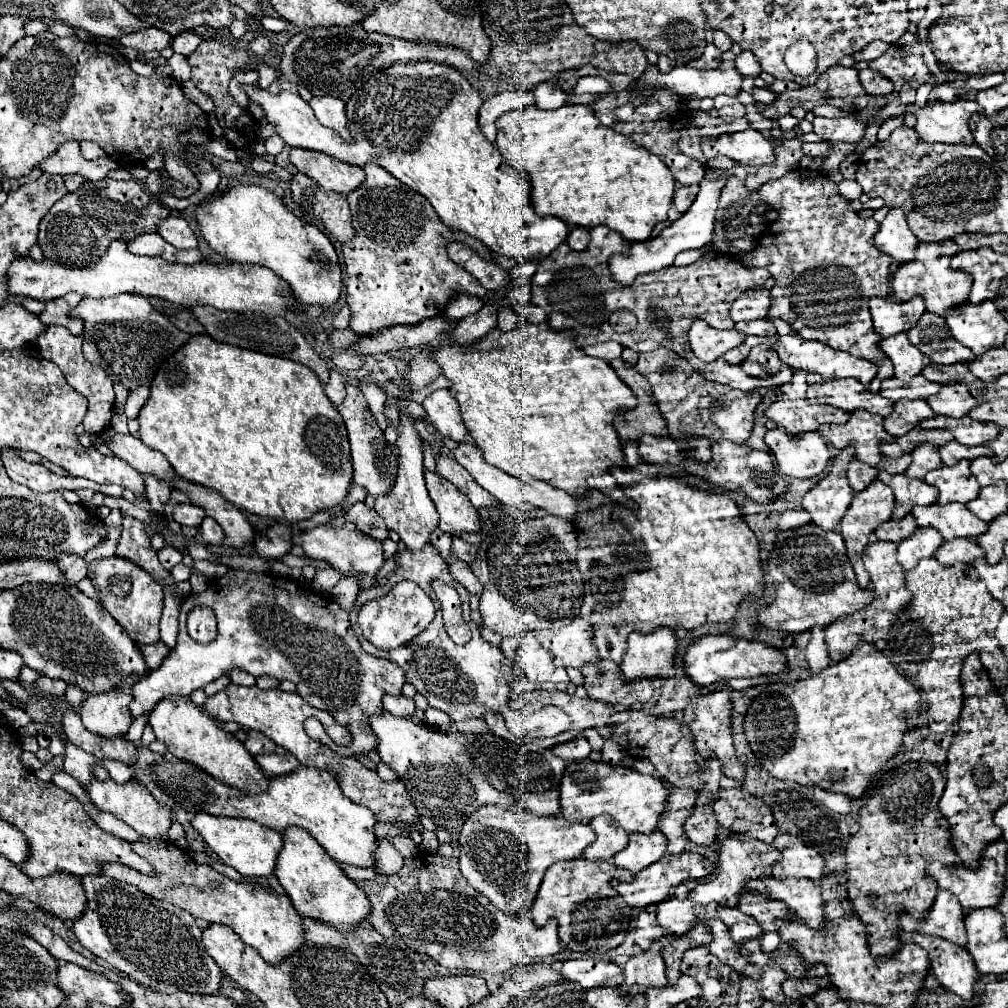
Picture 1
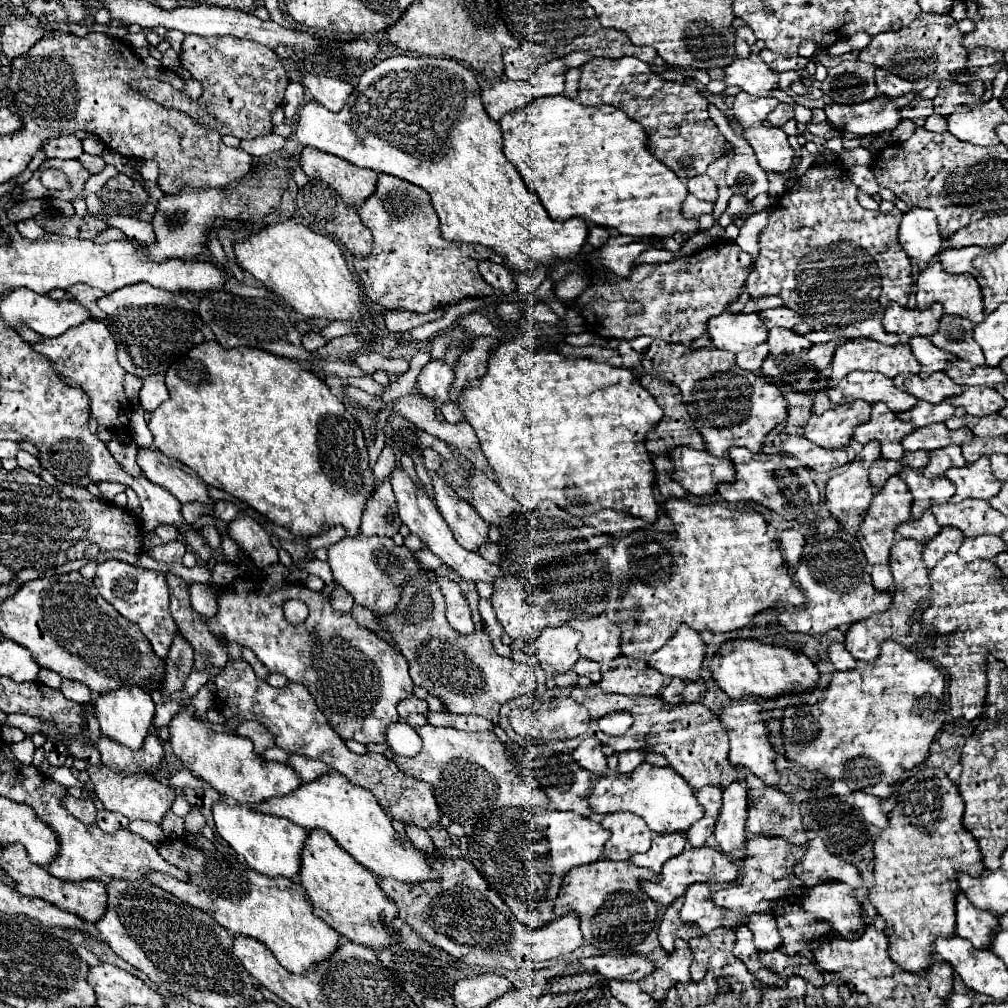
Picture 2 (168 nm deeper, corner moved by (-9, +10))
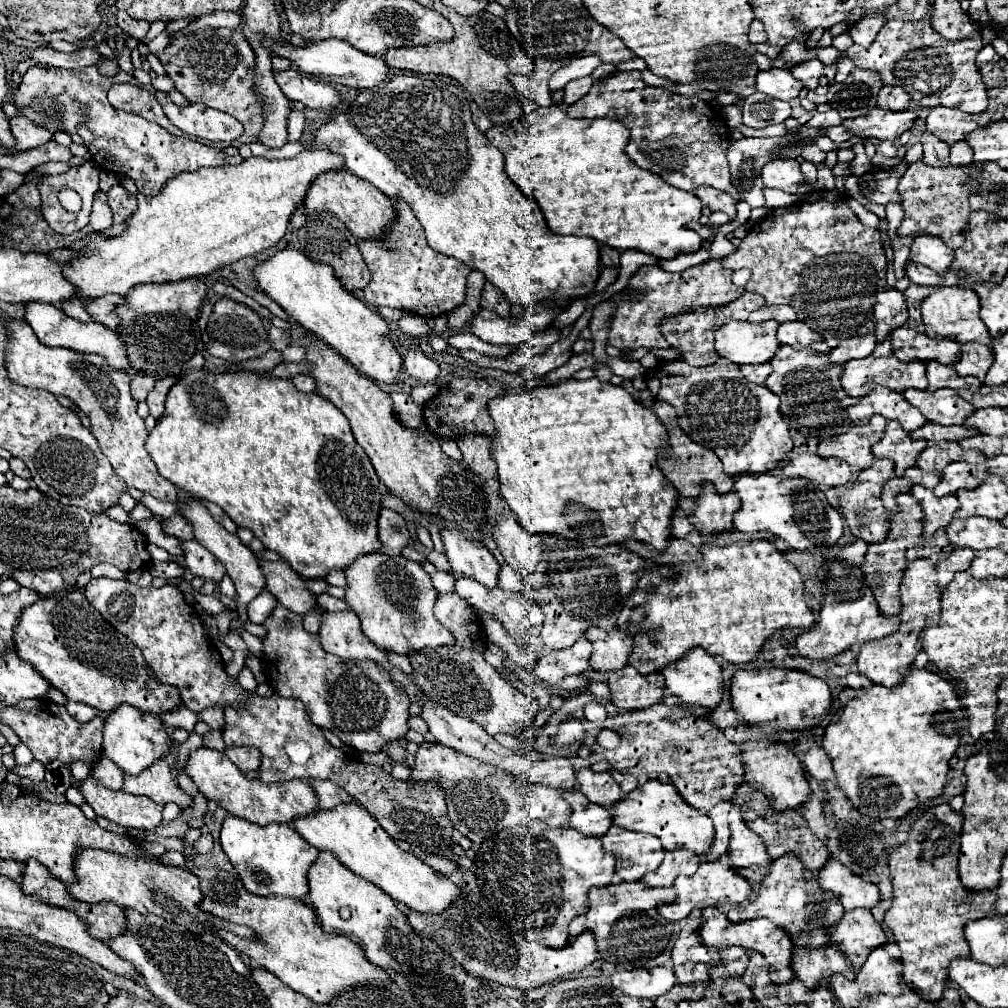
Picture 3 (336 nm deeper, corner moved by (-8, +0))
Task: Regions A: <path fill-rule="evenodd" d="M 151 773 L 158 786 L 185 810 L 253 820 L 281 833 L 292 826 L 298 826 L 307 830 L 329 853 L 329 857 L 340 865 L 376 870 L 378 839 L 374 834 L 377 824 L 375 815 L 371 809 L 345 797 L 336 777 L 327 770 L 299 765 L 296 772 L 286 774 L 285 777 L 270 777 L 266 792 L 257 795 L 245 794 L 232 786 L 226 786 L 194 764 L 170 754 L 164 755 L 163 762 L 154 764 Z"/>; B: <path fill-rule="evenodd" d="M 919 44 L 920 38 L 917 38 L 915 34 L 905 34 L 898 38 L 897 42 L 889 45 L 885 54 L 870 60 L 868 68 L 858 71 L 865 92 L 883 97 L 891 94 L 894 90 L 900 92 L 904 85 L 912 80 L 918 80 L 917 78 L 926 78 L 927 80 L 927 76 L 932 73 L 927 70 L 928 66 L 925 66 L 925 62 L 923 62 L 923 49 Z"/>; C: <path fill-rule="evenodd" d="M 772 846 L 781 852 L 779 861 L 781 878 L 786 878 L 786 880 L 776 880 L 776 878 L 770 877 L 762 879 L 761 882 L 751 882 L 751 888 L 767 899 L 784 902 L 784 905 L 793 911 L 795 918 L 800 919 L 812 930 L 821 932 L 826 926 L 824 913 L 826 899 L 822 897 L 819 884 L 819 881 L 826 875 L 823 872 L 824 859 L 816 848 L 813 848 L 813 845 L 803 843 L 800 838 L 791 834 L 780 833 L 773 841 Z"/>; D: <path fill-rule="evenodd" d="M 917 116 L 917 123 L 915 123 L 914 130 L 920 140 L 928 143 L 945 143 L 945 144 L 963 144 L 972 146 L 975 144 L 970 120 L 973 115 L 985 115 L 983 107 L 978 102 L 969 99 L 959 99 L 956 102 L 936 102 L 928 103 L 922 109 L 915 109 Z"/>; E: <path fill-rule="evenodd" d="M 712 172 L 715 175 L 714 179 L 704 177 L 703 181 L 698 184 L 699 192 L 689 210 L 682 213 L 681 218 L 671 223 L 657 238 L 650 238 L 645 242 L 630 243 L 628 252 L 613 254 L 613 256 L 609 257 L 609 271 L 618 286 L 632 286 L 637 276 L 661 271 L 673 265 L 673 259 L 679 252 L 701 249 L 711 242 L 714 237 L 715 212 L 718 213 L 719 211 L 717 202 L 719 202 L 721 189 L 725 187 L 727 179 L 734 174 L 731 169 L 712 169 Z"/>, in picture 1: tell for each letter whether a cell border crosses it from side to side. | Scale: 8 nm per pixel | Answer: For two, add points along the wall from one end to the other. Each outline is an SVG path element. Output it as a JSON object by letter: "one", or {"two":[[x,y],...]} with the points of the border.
{"A":"one","B":{"two":[[868,68],[875,69],[887,78],[892,83],[894,89]]},"C":{"two":[[786,879],[792,877],[818,881]]},"D":"one","E":"one"}

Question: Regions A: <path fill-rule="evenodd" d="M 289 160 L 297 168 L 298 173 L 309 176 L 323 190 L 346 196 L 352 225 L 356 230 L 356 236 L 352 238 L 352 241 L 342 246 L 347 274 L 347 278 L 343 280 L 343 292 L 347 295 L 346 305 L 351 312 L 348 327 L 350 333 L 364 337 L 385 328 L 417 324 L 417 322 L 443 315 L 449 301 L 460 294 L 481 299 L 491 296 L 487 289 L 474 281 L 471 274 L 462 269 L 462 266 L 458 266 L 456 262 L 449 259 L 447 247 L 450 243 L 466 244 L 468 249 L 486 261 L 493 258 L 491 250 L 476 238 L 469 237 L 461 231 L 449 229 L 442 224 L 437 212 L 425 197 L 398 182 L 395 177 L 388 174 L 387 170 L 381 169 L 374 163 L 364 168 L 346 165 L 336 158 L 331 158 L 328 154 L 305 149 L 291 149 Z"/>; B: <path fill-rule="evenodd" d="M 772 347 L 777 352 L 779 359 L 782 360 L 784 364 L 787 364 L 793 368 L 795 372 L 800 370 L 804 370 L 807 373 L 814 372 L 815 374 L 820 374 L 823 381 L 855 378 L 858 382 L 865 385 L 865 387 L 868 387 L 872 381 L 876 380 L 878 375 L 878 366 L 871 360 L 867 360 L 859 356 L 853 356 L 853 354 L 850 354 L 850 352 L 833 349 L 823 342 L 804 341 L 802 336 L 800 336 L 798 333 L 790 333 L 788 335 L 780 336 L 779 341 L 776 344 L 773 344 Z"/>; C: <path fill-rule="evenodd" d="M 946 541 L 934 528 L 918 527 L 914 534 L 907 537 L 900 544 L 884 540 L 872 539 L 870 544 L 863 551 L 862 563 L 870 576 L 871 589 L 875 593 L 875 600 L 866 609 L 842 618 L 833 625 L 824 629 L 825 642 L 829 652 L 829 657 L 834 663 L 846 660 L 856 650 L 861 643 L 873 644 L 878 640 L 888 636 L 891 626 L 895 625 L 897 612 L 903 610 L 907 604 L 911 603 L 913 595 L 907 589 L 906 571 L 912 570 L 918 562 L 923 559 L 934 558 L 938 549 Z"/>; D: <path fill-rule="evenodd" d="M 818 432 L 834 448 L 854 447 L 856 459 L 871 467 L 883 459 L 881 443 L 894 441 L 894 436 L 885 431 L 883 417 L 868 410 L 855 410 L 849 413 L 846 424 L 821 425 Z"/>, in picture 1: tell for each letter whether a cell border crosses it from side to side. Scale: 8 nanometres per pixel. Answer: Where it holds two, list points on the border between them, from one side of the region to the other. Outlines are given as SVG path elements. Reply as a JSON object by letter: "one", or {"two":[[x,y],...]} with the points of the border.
{"A":{"two":[[362,168],[365,175],[363,181],[346,196]]},"B":"one","C":{"two":[[897,545],[896,559],[905,571]]},"D":"one"}

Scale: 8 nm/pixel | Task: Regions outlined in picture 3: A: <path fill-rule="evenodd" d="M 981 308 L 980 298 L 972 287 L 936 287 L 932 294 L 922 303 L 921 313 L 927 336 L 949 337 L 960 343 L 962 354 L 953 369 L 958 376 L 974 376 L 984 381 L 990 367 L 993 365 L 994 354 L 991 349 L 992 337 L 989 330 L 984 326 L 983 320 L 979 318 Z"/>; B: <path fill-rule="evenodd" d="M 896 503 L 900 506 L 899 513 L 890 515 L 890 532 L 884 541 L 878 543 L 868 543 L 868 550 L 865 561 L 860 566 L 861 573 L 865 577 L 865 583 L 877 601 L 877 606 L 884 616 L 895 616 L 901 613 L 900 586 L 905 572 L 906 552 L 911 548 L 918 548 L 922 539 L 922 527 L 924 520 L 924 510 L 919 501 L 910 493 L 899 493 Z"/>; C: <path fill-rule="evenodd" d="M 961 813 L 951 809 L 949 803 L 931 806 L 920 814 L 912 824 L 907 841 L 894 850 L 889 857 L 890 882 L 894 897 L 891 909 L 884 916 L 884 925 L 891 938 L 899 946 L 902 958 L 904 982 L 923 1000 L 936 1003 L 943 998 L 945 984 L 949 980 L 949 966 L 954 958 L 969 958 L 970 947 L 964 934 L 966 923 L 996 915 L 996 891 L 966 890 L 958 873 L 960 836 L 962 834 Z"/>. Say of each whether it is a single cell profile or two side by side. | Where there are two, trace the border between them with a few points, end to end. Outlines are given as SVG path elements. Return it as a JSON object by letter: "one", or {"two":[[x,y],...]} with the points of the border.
{"A":{"two":[[960,344],[966,341],[979,341],[990,347]]},"B":"one","C":"one"}

